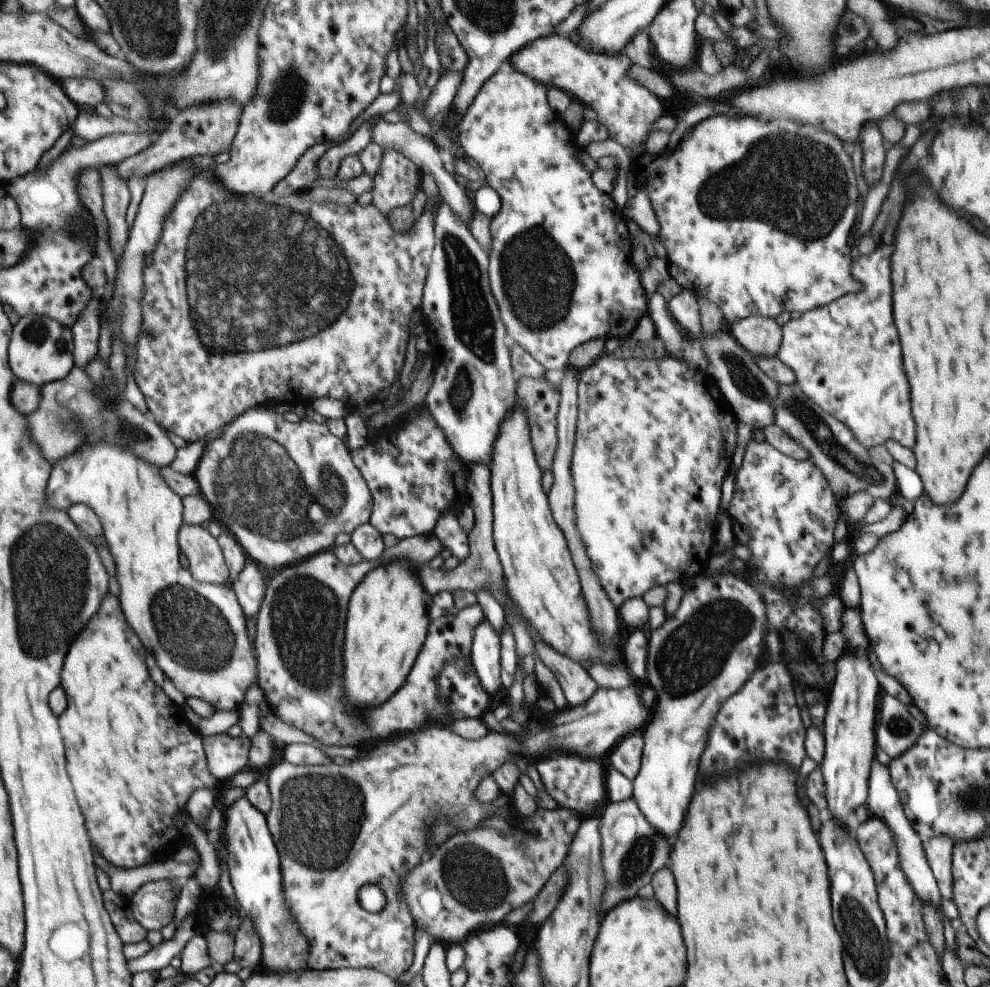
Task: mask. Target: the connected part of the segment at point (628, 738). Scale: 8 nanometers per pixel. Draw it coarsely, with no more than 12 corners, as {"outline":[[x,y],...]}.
{"outline":[[622,736],[607,754],[610,768],[632,781],[640,767],[641,736]]}

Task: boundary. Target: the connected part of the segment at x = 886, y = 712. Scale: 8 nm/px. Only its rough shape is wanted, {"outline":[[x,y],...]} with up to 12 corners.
{"outline":[[884,695],[874,744],[894,759],[924,727]]}

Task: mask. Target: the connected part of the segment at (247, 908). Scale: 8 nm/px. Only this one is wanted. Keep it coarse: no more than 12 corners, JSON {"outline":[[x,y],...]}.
{"outline":[[245,797],[222,810],[239,913],[260,969],[306,968],[309,944],[285,904],[265,815]]}

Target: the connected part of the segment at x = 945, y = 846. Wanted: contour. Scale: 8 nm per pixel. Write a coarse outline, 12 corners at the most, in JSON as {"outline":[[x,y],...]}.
{"outline":[[950,836],[922,843],[940,896],[952,889]]}

